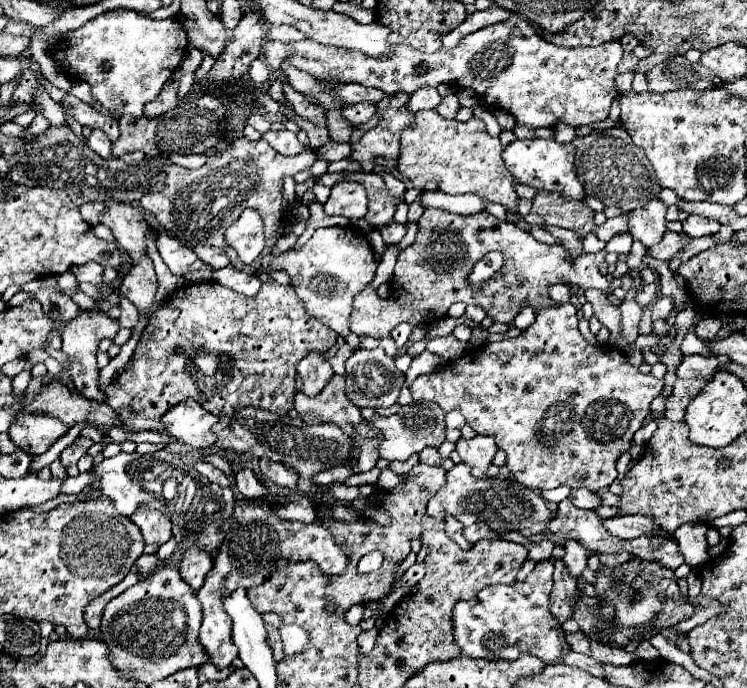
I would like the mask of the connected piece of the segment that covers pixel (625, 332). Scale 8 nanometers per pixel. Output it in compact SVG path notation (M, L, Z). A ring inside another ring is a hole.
M624 299L620 305L620 311L622 311L622 321L620 321L622 337L628 343L634 343L638 337L638 323L642 317L642 307L634 299Z

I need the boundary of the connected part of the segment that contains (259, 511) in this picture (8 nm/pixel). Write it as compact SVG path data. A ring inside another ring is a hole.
M264 501L258 505L236 503L234 515L230 519L230 531L224 537L222 549L214 559L214 567L206 577L206 583L198 591L198 601L204 607L198 643L208 653L208 663L224 669L238 655L238 649L232 641L232 625L228 625L228 615L222 609L222 597L226 597L230 589L250 589L252 585L260 585L274 569L282 569L288 563L298 561L316 561L318 567L328 575L338 575L348 565L348 557L344 557L344 551L336 545L330 531L314 531L314 523L306 525L298 521L280 521Z

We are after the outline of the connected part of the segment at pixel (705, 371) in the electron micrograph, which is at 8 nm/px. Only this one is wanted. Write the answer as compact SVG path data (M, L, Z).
M684 355L680 365L678 365L678 377L690 379L690 377L704 377L704 379L712 379L714 373L722 367L730 363L730 359L726 355L720 357L704 357L704 355Z

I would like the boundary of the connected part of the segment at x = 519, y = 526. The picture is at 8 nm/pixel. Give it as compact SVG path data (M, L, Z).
M466 463L454 465L446 473L446 483L440 491L428 501L428 515L432 517L456 517L462 525L472 523L486 523L492 531L508 533L508 531L522 531L534 523L550 521L552 511L548 509L546 501L542 499L540 491L526 489L518 485L514 479L474 479L470 477L470 469Z

